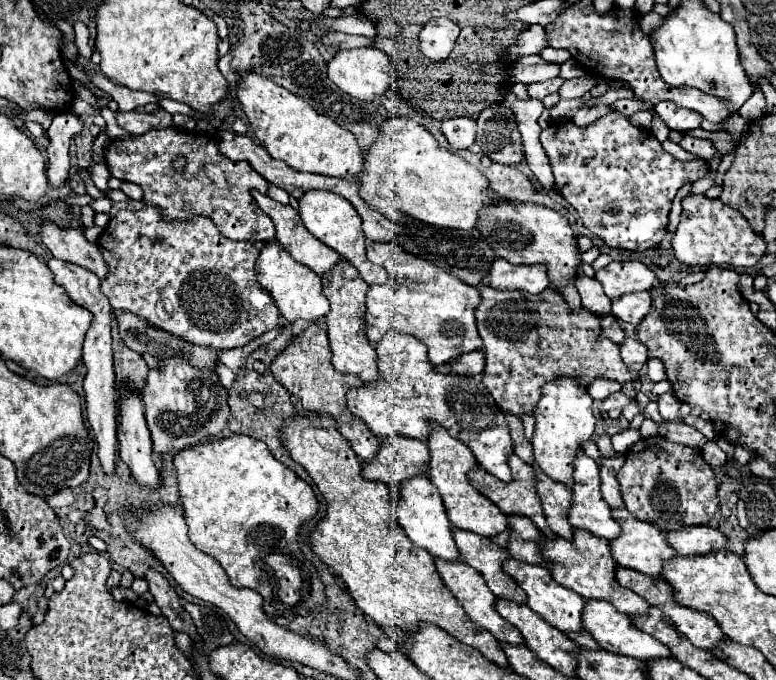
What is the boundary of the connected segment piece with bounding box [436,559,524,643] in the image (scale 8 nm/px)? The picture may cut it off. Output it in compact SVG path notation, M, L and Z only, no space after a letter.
M436 559L436 571L438 575L442 577L442 583L448 587L448 591L456 597L456 601L464 607L464 611L468 613L468 617L472 619L472 623L476 623L478 627L490 631L498 641L502 643L524 643L520 631L508 623L506 619L502 619L498 615L498 611L494 609L494 601L496 597L492 595L492 591L488 589L488 585L484 583L484 577L474 569L470 567L468 563L464 561L454 561L454 563L442 563L442 559Z

